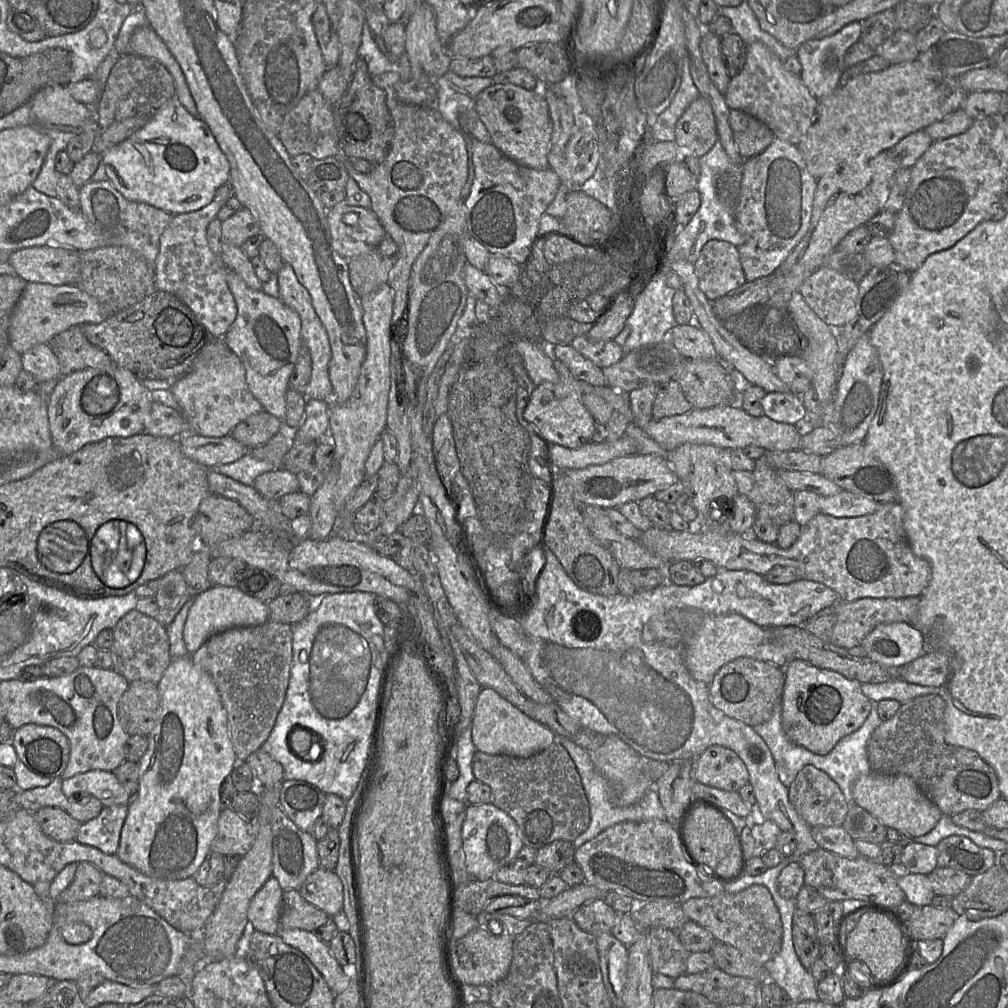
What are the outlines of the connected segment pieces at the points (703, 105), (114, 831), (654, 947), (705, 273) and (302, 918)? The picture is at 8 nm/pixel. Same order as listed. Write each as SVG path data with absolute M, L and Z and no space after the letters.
M703 97L695 99L679 118L675 142L695 157L704 156L718 140L716 119L710 103Z
M127 805L103 807L97 817L80 825L76 841L96 847L107 855L116 855L127 813Z
M663 927L647 929L650 965L654 973L676 979L686 973L691 954L681 944L675 931Z
M708 241L694 265L699 288L710 301L729 294L747 282L738 248L727 241Z
M285 890L280 914L281 928L314 931L324 925L330 916L307 902L298 890Z

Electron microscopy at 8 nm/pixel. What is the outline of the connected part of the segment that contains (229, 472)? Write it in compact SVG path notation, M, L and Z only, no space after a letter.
M247 453L234 462L215 467L215 470L220 474L230 477L246 486L252 486L259 475L274 469L274 466L270 462L258 459L250 453Z

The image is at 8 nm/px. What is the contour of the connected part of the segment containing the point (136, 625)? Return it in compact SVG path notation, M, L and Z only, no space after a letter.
M131 610L123 616L113 628L113 644L110 652L115 672L124 676L129 683L136 680L150 681L157 684L162 678L172 658L170 641L166 628L155 618Z

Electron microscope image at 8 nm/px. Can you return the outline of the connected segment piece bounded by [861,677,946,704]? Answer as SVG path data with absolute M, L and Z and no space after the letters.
M895 677L883 683L863 683L861 685L863 694L874 702L882 700L897 700L901 704L905 704L919 696L940 695L946 701L946 688L921 686L904 681Z

